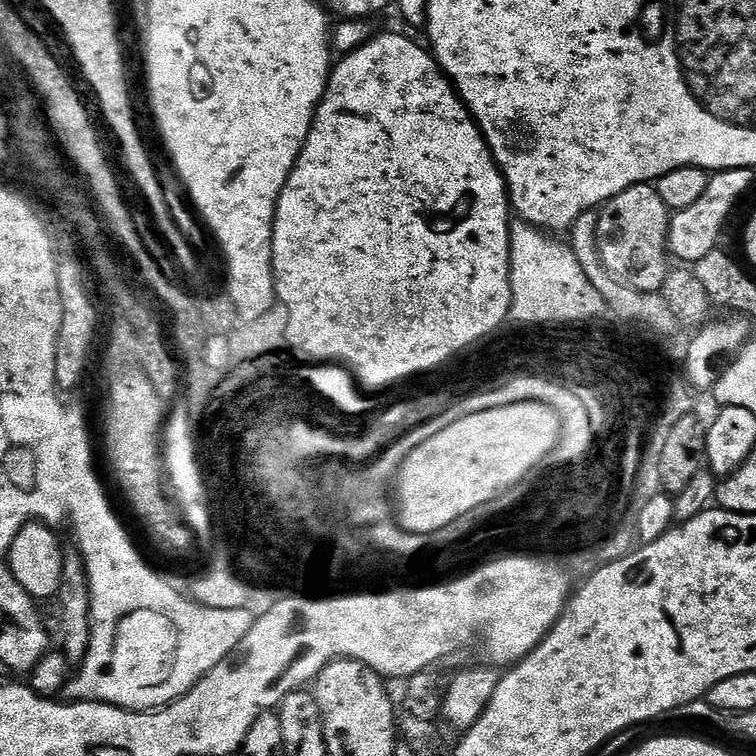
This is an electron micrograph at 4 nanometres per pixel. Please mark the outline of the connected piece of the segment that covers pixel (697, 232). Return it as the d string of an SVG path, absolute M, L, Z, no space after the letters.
M726 168L717 171L706 186L706 194L694 202L694 206L686 206L686 210L675 213L672 224L668 228L668 250L673 257L685 260L688 266L696 265L706 254L717 251L720 231L728 220L728 215L736 208L736 203L752 188L753 169Z

